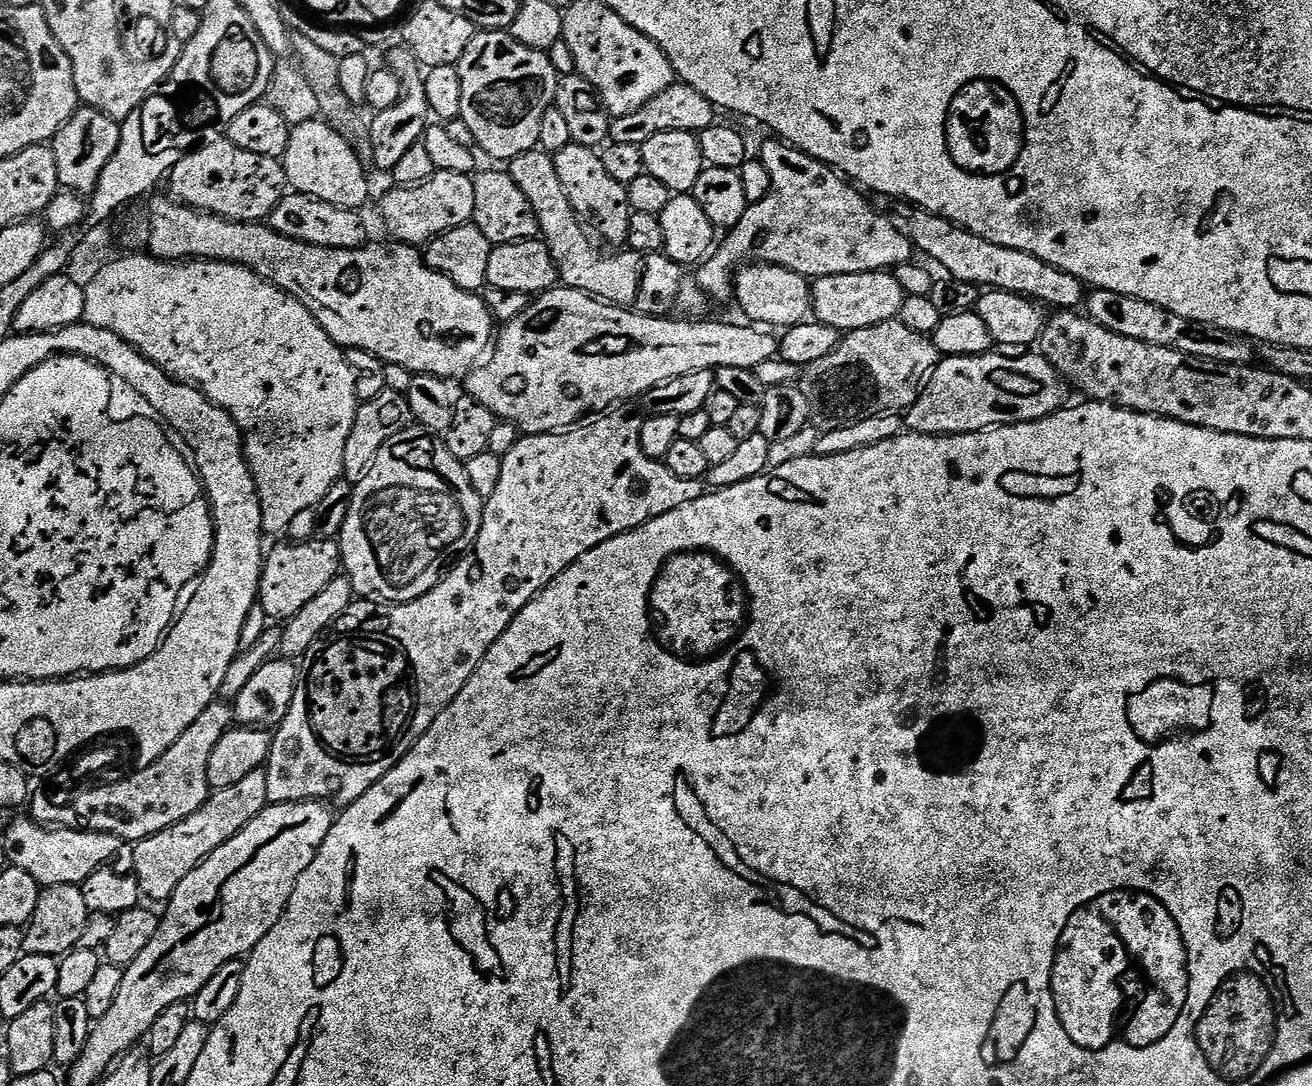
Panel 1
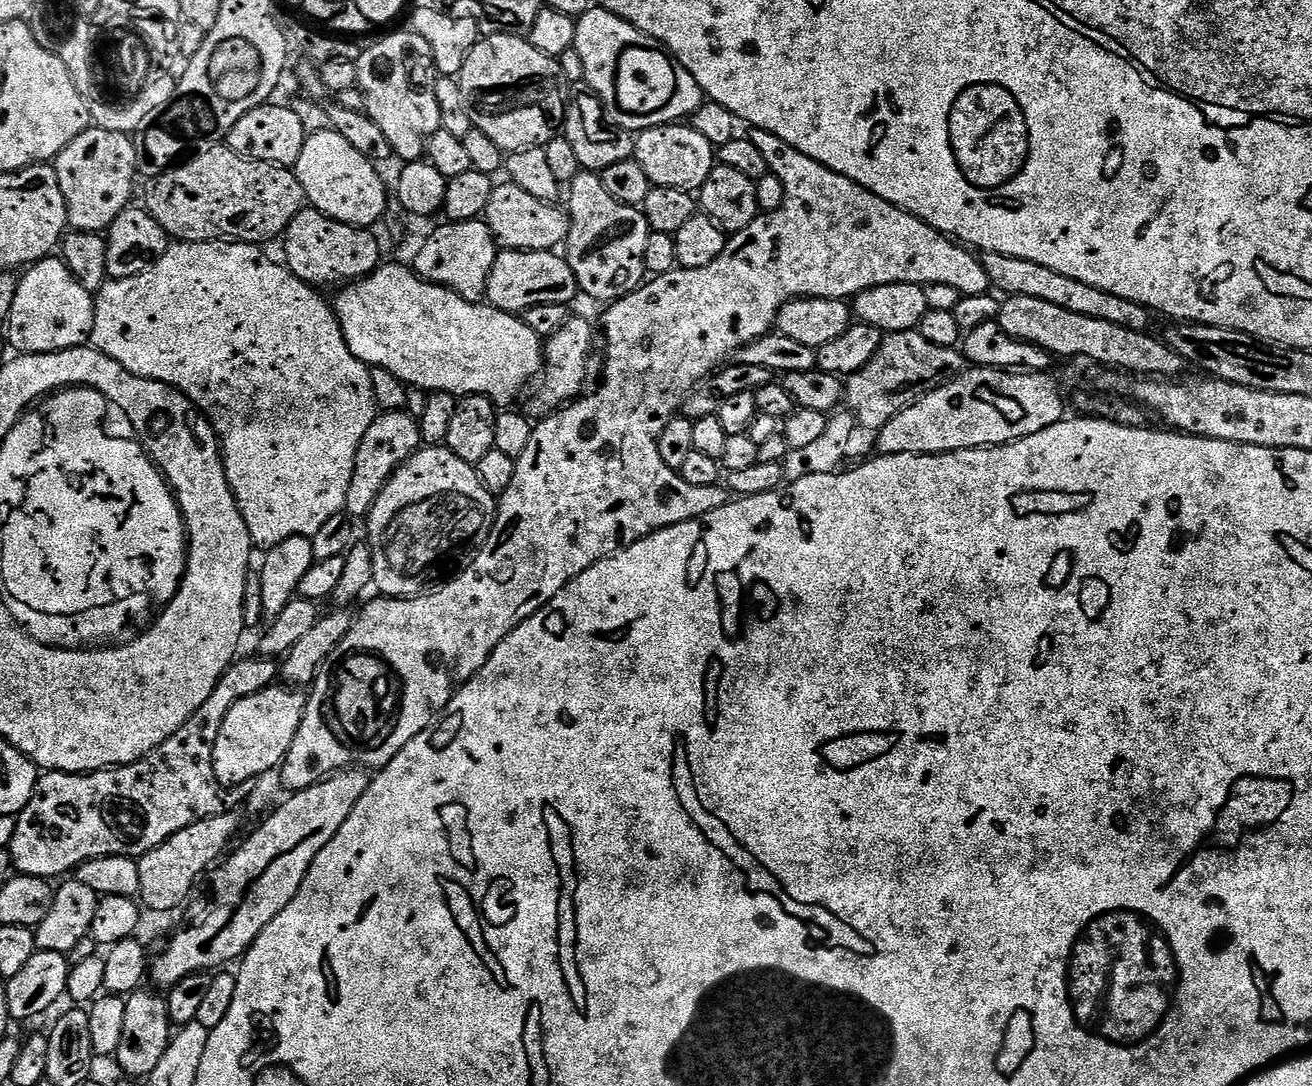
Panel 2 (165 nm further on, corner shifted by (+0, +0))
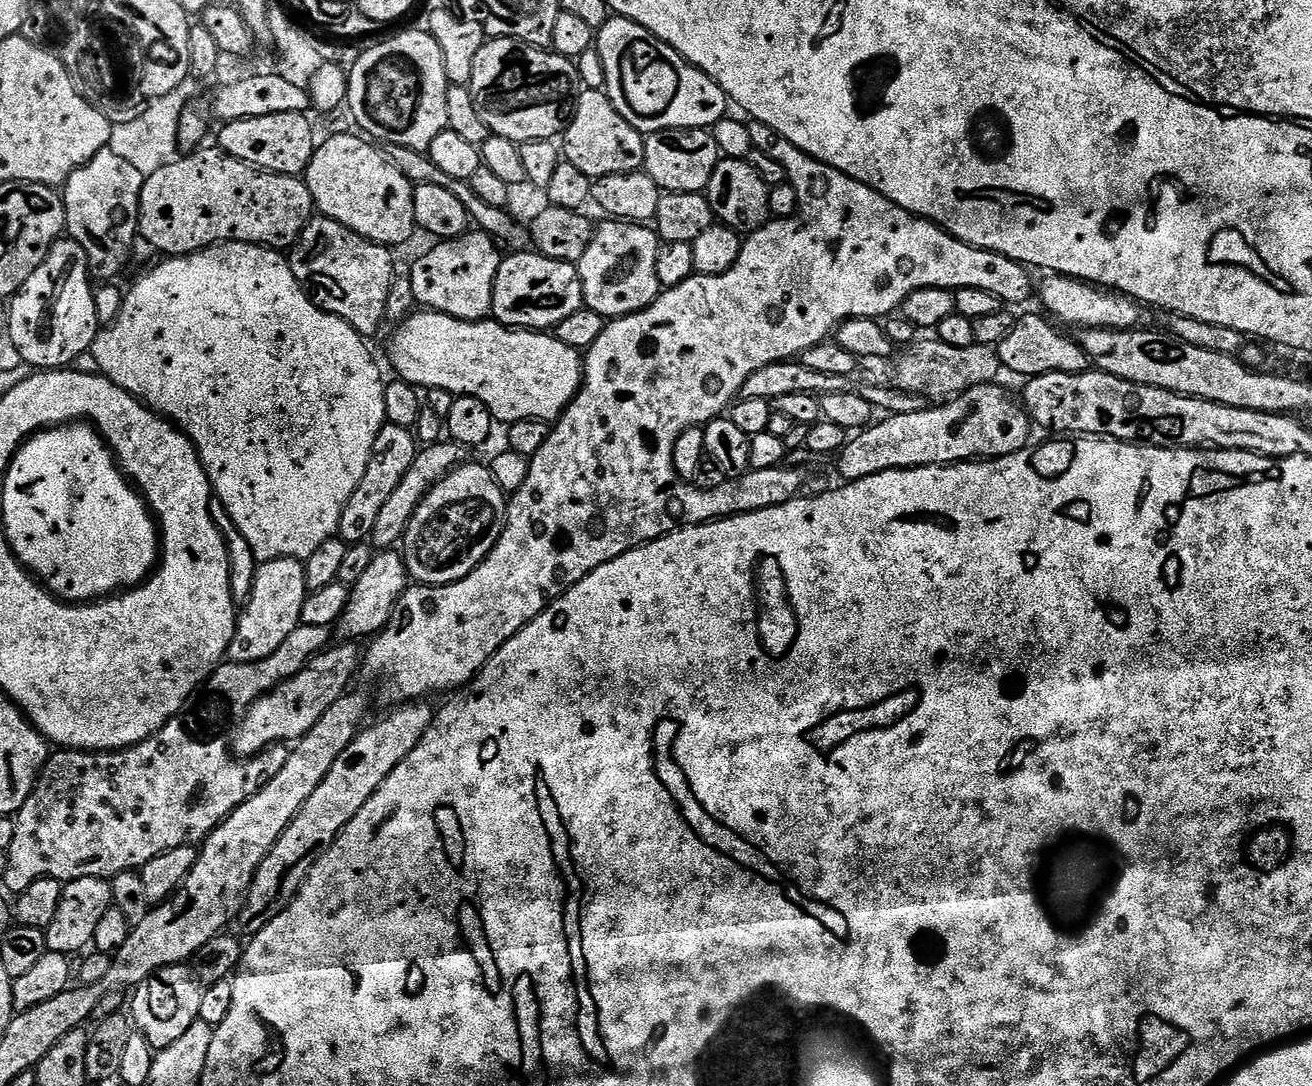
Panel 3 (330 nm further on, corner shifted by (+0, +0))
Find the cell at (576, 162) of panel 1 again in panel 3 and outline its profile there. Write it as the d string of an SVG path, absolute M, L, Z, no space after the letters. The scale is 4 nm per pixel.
M611 218L601 219L601 224L595 225L592 237L590 238L590 246L586 250L586 254L582 254L579 262L580 281L582 282L582 294L584 295L584 307L594 310L598 314L602 314L605 318L615 318L618 316L629 316L635 312L646 310L651 304L660 297L662 291L658 282L658 254L660 253L661 239L656 235L651 227L643 224L630 224L627 220L613 220Z

